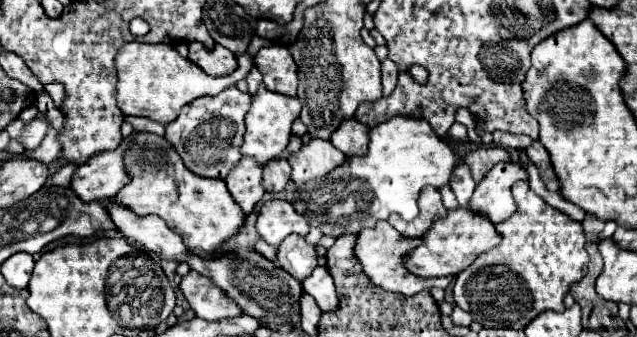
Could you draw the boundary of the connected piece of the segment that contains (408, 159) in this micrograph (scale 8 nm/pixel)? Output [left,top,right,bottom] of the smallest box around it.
[311,117,459,237]

